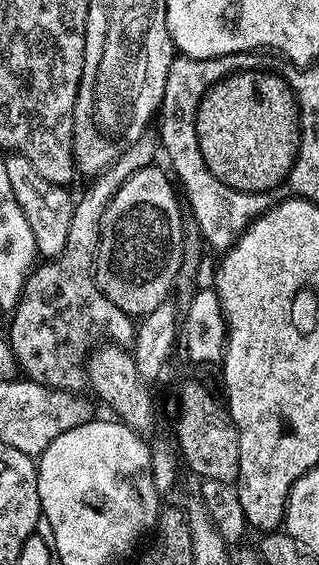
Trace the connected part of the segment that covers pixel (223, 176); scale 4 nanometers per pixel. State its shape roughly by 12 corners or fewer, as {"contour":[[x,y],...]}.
{"contour":[[230,73],[196,115],[205,166],[255,194],[288,177],[284,80]]}

